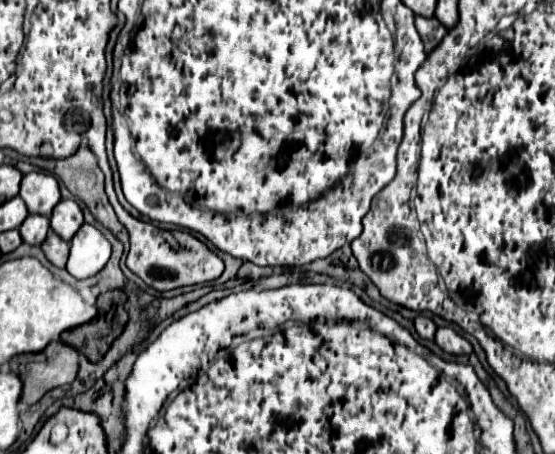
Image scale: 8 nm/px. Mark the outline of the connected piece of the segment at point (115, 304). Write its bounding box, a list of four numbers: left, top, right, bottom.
[60,290,128,362]

